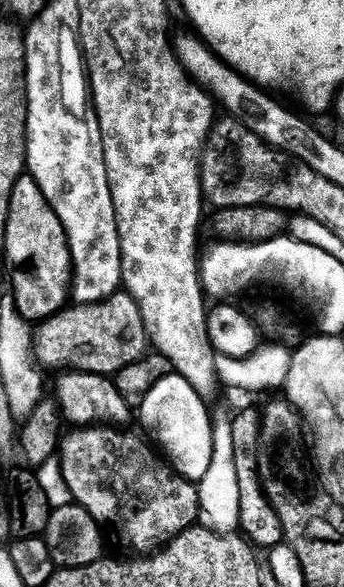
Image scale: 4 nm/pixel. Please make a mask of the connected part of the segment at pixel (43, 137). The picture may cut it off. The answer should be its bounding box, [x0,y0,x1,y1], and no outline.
[26,53,120,282]

